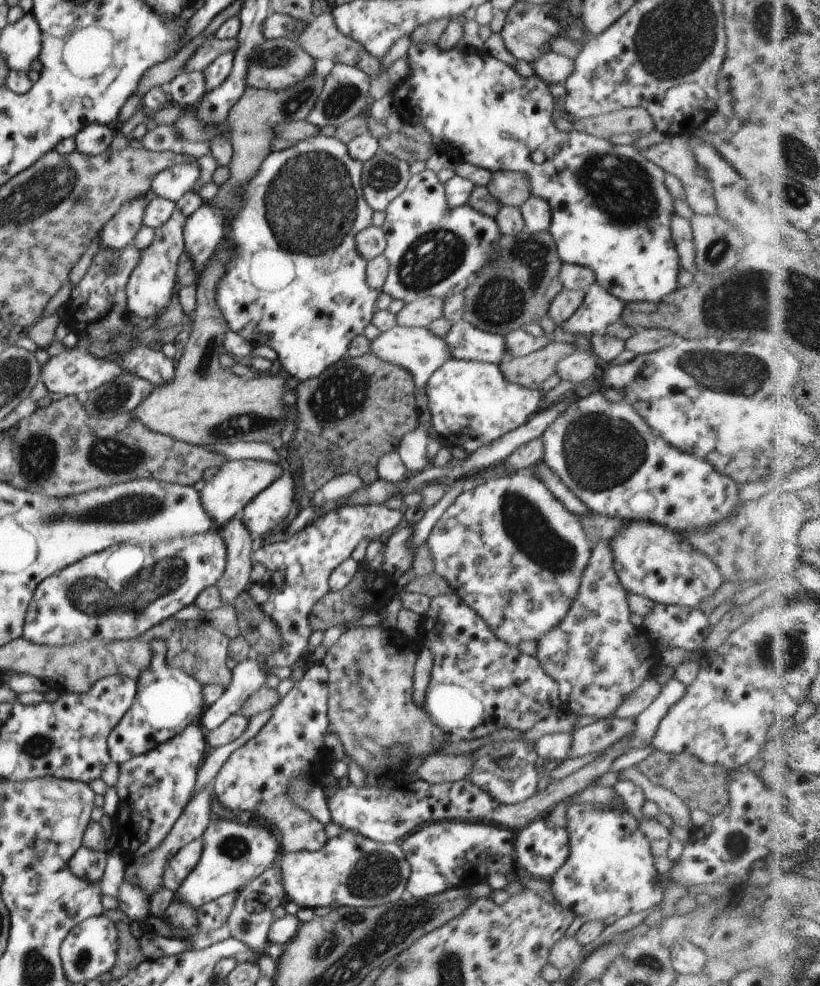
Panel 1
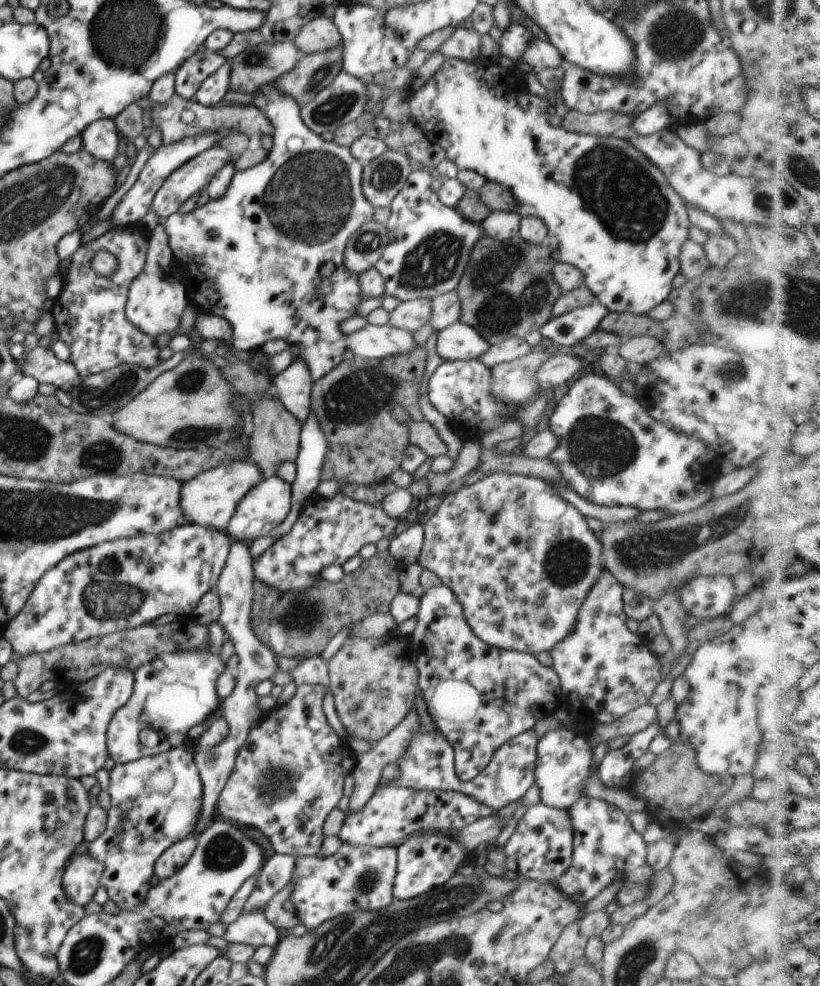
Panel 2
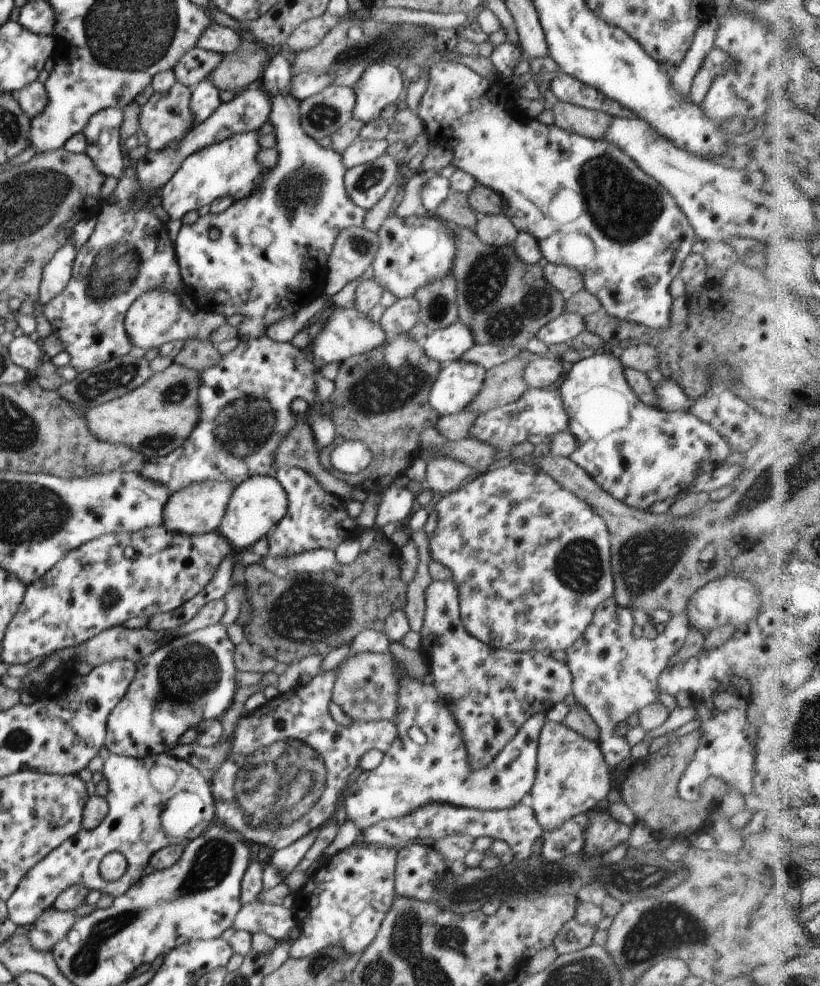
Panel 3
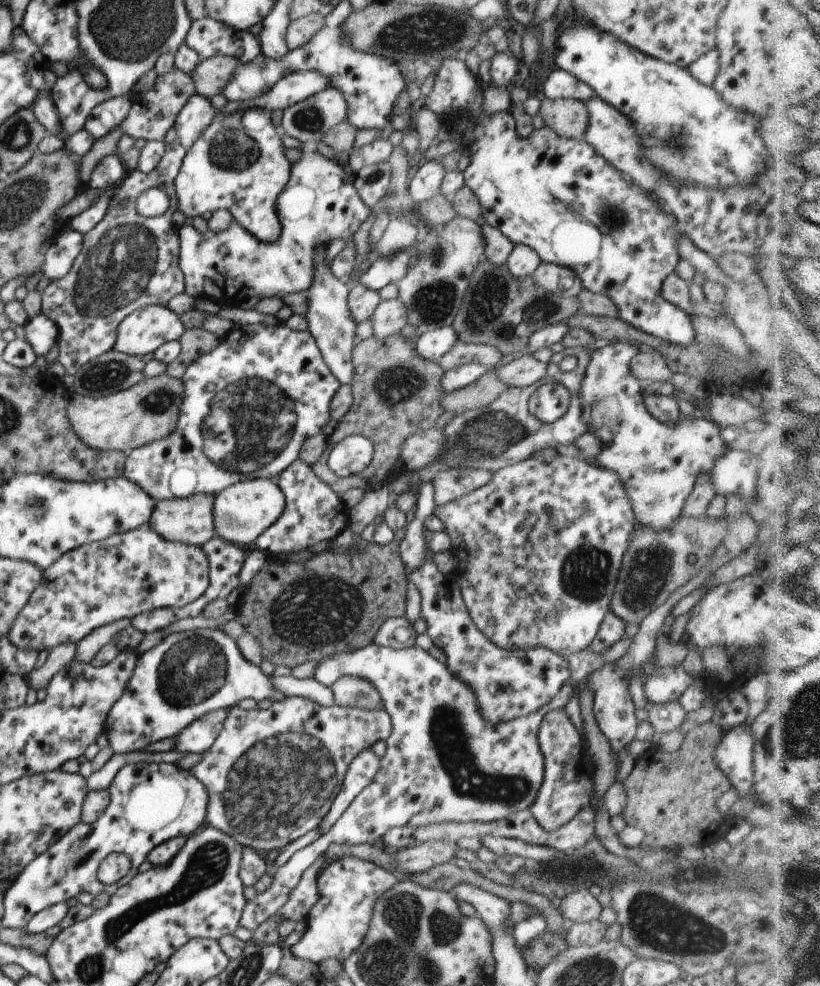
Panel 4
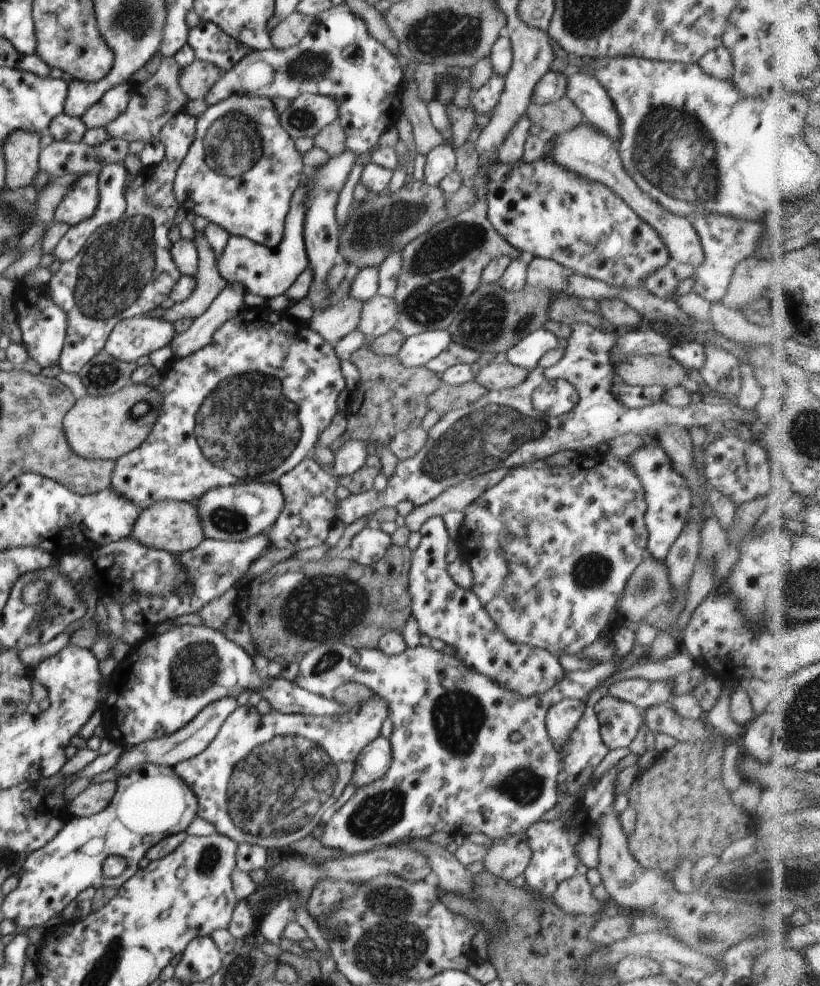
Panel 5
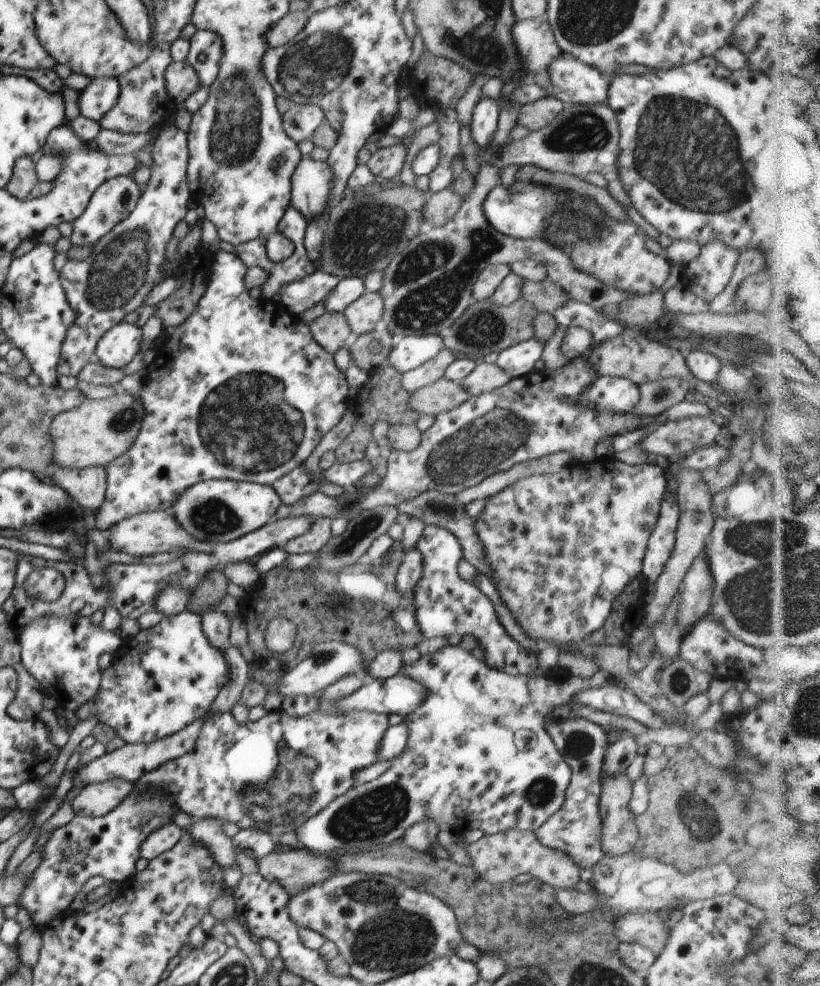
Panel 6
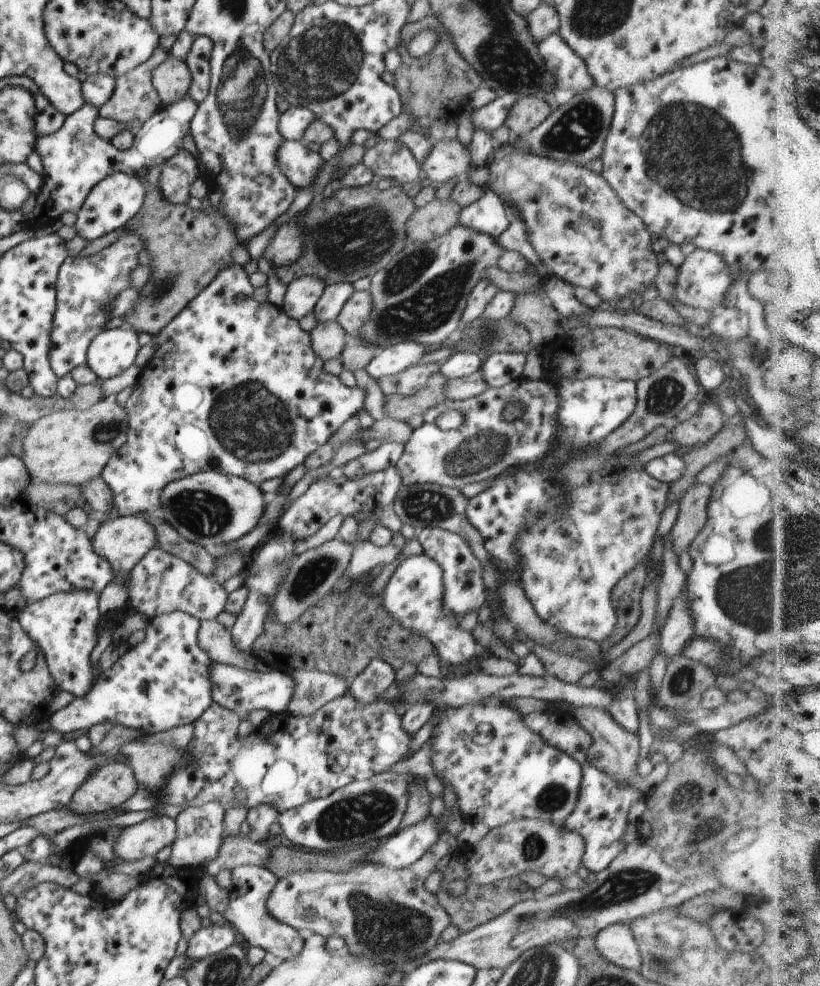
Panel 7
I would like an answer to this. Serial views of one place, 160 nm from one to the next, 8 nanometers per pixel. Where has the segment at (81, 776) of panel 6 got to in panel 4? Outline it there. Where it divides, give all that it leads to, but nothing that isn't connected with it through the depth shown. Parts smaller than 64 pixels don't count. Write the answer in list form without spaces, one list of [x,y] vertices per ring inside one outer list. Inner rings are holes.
[[[219,709],[204,714],[176,736],[173,749],[182,752],[183,755],[207,752],[224,729],[228,713],[228,709]]]

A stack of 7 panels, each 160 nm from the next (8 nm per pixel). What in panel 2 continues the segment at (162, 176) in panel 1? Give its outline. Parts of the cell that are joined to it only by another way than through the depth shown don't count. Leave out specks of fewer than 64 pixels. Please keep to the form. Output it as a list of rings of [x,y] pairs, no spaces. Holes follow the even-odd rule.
[[[212,146],[212,148],[197,154],[192,160],[186,161],[180,168],[173,170],[156,191],[151,204],[151,209],[159,216],[159,220],[162,222],[171,214],[178,213],[180,205],[193,194],[204,190],[218,169],[222,168],[228,161],[234,161],[234,158],[232,159],[232,156],[225,149]]]

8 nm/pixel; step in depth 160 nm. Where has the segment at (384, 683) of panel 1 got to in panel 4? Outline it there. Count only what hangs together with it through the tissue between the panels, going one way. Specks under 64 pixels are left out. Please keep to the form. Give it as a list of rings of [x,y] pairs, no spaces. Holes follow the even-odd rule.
[[[344,676],[331,686],[336,705],[345,708],[378,710],[383,707],[378,690],[364,678]]]

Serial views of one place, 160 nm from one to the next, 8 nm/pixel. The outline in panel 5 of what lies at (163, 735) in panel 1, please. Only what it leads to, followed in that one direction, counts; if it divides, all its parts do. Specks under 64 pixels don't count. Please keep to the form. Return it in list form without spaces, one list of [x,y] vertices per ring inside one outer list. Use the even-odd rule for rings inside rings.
[[[204,625],[175,626],[168,632],[145,636],[132,647],[124,661],[116,664],[113,673],[114,683],[108,684],[108,696],[101,707],[103,726],[108,737],[122,747],[135,746],[161,735],[170,735],[187,726],[208,704],[220,698],[239,697],[242,692],[251,690],[267,700],[272,709],[284,714],[304,714],[308,716],[340,716],[351,708],[336,702],[333,698],[312,693],[284,678],[271,678],[265,672],[256,672],[253,658],[240,646],[226,638],[224,633]]]

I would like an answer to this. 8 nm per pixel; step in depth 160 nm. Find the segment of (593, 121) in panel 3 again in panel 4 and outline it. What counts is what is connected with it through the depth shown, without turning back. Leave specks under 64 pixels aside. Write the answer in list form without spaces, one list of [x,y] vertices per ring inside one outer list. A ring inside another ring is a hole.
[[[545,99],[538,112],[550,128],[560,137],[575,139],[586,133],[588,112],[584,102],[575,99]]]

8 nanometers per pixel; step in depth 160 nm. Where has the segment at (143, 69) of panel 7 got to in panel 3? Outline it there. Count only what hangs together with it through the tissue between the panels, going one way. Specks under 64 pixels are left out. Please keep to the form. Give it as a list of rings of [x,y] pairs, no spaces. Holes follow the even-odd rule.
[[[177,81],[168,92],[154,92],[148,102],[141,107],[140,118],[138,118],[139,131],[144,132],[148,138],[147,146],[150,151],[165,150],[178,138],[183,138],[184,132],[194,124],[194,116],[190,110],[192,91],[182,82]]]

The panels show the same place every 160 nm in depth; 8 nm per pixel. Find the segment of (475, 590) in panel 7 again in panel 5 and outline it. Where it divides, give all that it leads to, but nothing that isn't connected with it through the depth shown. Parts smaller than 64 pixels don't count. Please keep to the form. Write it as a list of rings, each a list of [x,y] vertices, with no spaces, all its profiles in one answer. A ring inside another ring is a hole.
[[[433,517],[426,520],[419,534],[420,545],[412,550],[408,592],[412,600],[411,615],[418,624],[420,634],[449,644],[456,650],[455,656],[466,666],[478,670],[480,674],[492,678],[496,684],[524,698],[544,694],[558,684],[564,678],[565,671],[554,655],[542,648],[510,642],[504,632],[492,622],[480,598],[452,580],[446,563],[446,555],[452,542],[443,518]]]

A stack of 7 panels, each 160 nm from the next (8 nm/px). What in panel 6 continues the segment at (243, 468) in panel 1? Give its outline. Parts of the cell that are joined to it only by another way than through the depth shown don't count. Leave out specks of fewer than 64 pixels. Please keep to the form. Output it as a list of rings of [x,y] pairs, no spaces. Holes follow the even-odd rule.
[[[164,510],[149,511],[126,518],[112,526],[107,532],[113,551],[130,554],[135,557],[152,556],[160,553],[170,553],[180,549],[193,551],[211,551],[211,545],[206,541],[198,541],[177,522],[174,515],[170,516]]]

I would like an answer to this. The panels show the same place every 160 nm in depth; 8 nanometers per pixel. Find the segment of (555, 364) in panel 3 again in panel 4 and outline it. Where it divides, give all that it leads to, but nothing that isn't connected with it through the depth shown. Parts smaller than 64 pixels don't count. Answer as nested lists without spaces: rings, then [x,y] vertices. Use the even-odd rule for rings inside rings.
[[[523,355],[506,362],[496,369],[498,378],[508,387],[525,388],[546,376],[547,364],[537,360],[534,355]]]

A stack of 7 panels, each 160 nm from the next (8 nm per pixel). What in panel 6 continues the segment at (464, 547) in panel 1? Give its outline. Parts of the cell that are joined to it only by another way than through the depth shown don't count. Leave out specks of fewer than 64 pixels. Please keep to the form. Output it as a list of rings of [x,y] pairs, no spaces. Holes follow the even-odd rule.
[[[606,455],[596,458],[595,463],[573,463],[572,466],[563,467],[557,474],[529,475],[486,500],[480,516],[474,518],[475,532],[483,545],[485,560],[488,560],[488,566],[492,570],[490,580],[496,586],[502,602],[508,606],[508,610],[520,624],[520,628],[528,634],[528,638],[536,640],[541,646],[547,643],[578,644],[586,641],[592,632],[604,626],[610,615],[614,598],[622,594],[630,580],[641,577],[647,541],[656,525],[664,494],[668,490],[667,484],[668,473],[661,462],[632,465],[624,463],[617,456]]]

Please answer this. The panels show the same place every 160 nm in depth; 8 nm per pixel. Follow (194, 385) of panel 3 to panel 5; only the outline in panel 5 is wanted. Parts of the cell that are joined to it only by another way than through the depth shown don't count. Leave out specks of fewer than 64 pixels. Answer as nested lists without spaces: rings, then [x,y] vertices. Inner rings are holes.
[[[148,384],[124,386],[113,394],[100,397],[88,395],[76,399],[75,406],[62,420],[63,433],[72,452],[84,460],[116,461],[135,450],[150,434],[160,416],[160,392]]]

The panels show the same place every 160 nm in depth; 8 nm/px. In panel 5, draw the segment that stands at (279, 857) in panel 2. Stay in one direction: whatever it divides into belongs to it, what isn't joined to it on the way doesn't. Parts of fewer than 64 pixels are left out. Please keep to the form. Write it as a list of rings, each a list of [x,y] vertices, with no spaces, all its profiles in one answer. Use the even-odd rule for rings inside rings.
[[[379,736],[360,752],[351,783],[360,789],[382,778],[392,766],[392,744],[388,738]]]

